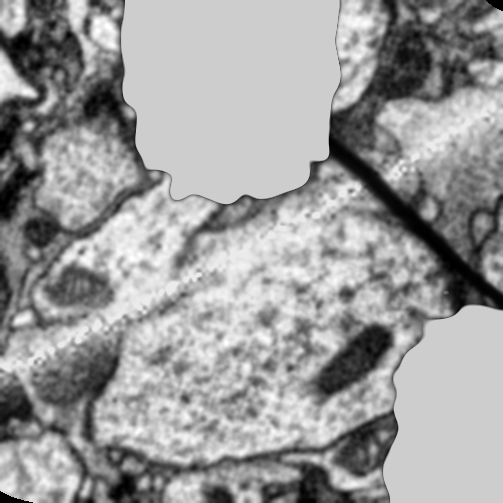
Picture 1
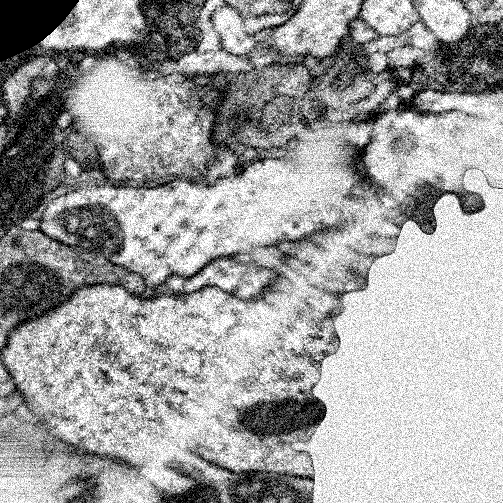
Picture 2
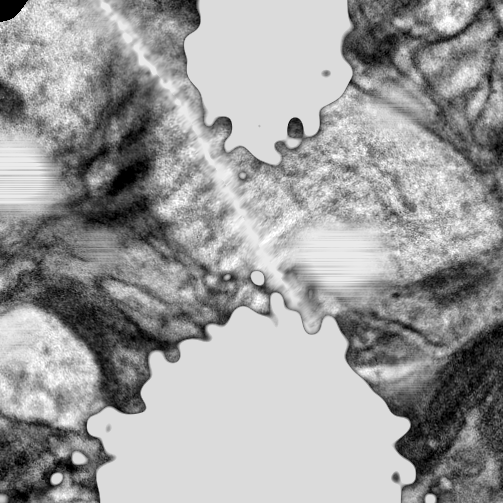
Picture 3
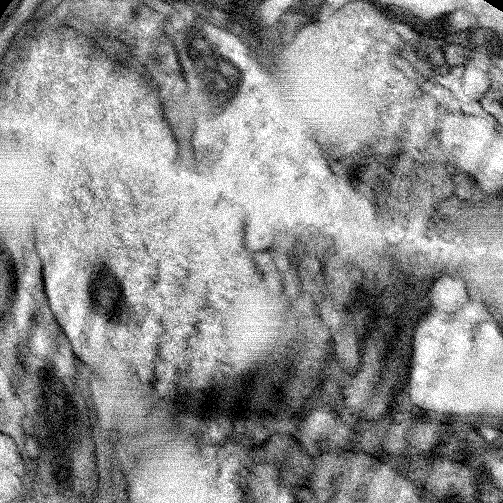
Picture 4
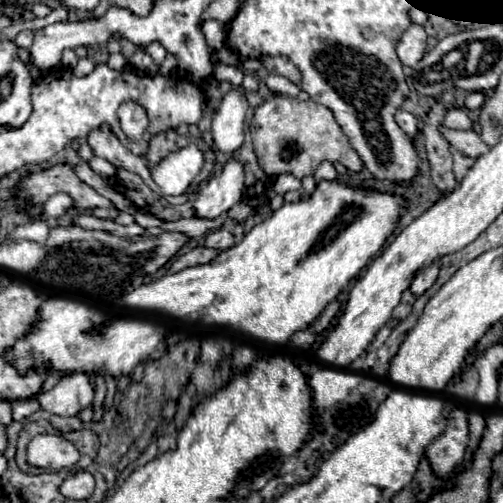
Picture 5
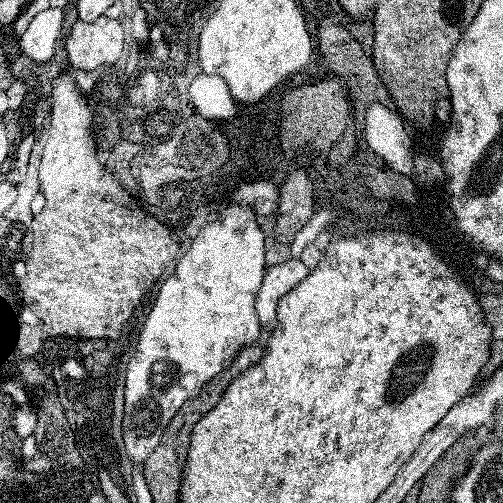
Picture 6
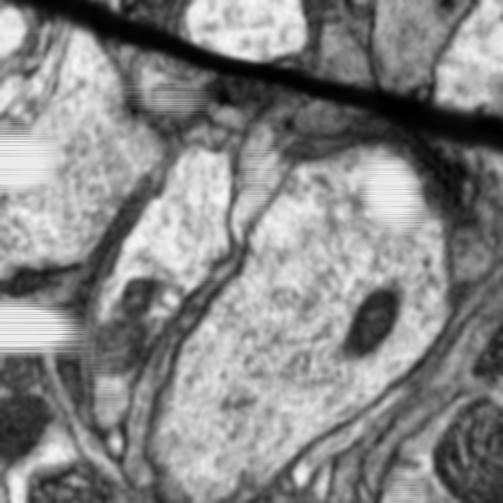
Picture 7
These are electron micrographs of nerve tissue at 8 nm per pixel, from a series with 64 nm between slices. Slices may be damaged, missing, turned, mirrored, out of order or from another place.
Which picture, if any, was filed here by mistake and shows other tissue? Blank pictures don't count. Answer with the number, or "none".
5

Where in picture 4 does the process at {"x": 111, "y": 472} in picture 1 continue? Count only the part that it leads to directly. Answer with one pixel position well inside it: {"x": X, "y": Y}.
{"x": 129, "y": 32}

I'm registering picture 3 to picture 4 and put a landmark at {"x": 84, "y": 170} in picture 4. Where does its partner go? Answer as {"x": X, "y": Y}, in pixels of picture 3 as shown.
{"x": 403, "y": 182}

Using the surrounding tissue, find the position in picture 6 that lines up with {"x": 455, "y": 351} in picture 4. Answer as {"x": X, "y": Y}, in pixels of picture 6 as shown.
{"x": 244, "y": 53}

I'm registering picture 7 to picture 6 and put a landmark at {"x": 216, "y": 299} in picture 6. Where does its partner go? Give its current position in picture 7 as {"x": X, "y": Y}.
{"x": 194, "y": 215}

